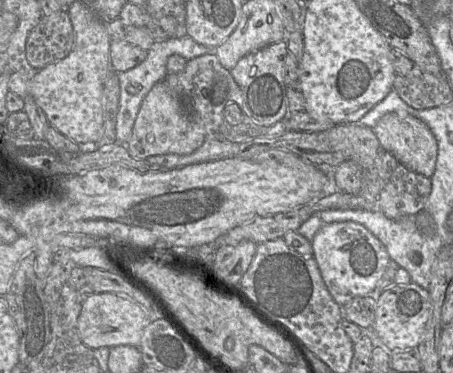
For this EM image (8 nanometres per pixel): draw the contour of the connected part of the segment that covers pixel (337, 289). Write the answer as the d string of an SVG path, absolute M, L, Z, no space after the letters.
M341 221L323 224L311 241L313 257L323 281L334 301L345 305L359 296L371 296L375 300L375 287L383 276L390 257L385 246L362 224Z

